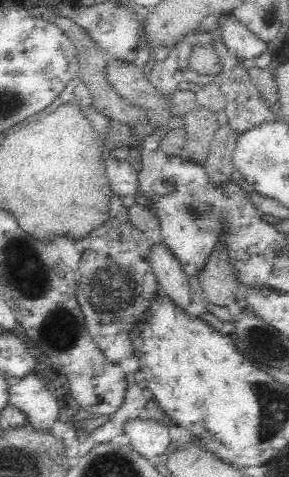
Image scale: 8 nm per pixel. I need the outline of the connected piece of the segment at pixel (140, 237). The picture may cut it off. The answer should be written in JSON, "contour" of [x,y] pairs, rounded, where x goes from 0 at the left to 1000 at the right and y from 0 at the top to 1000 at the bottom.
{"contour":[[[394,405],[377,419],[370,459],[346,476],[308,486],[304,516],[284,528],[277,591],[260,595],[260,616],[294,658],[311,709],[374,759],[405,763],[457,746],[446,696],[474,662],[505,650],[554,604],[509,547],[509,528],[526,509],[505,491],[453,472],[419,415]]]}

